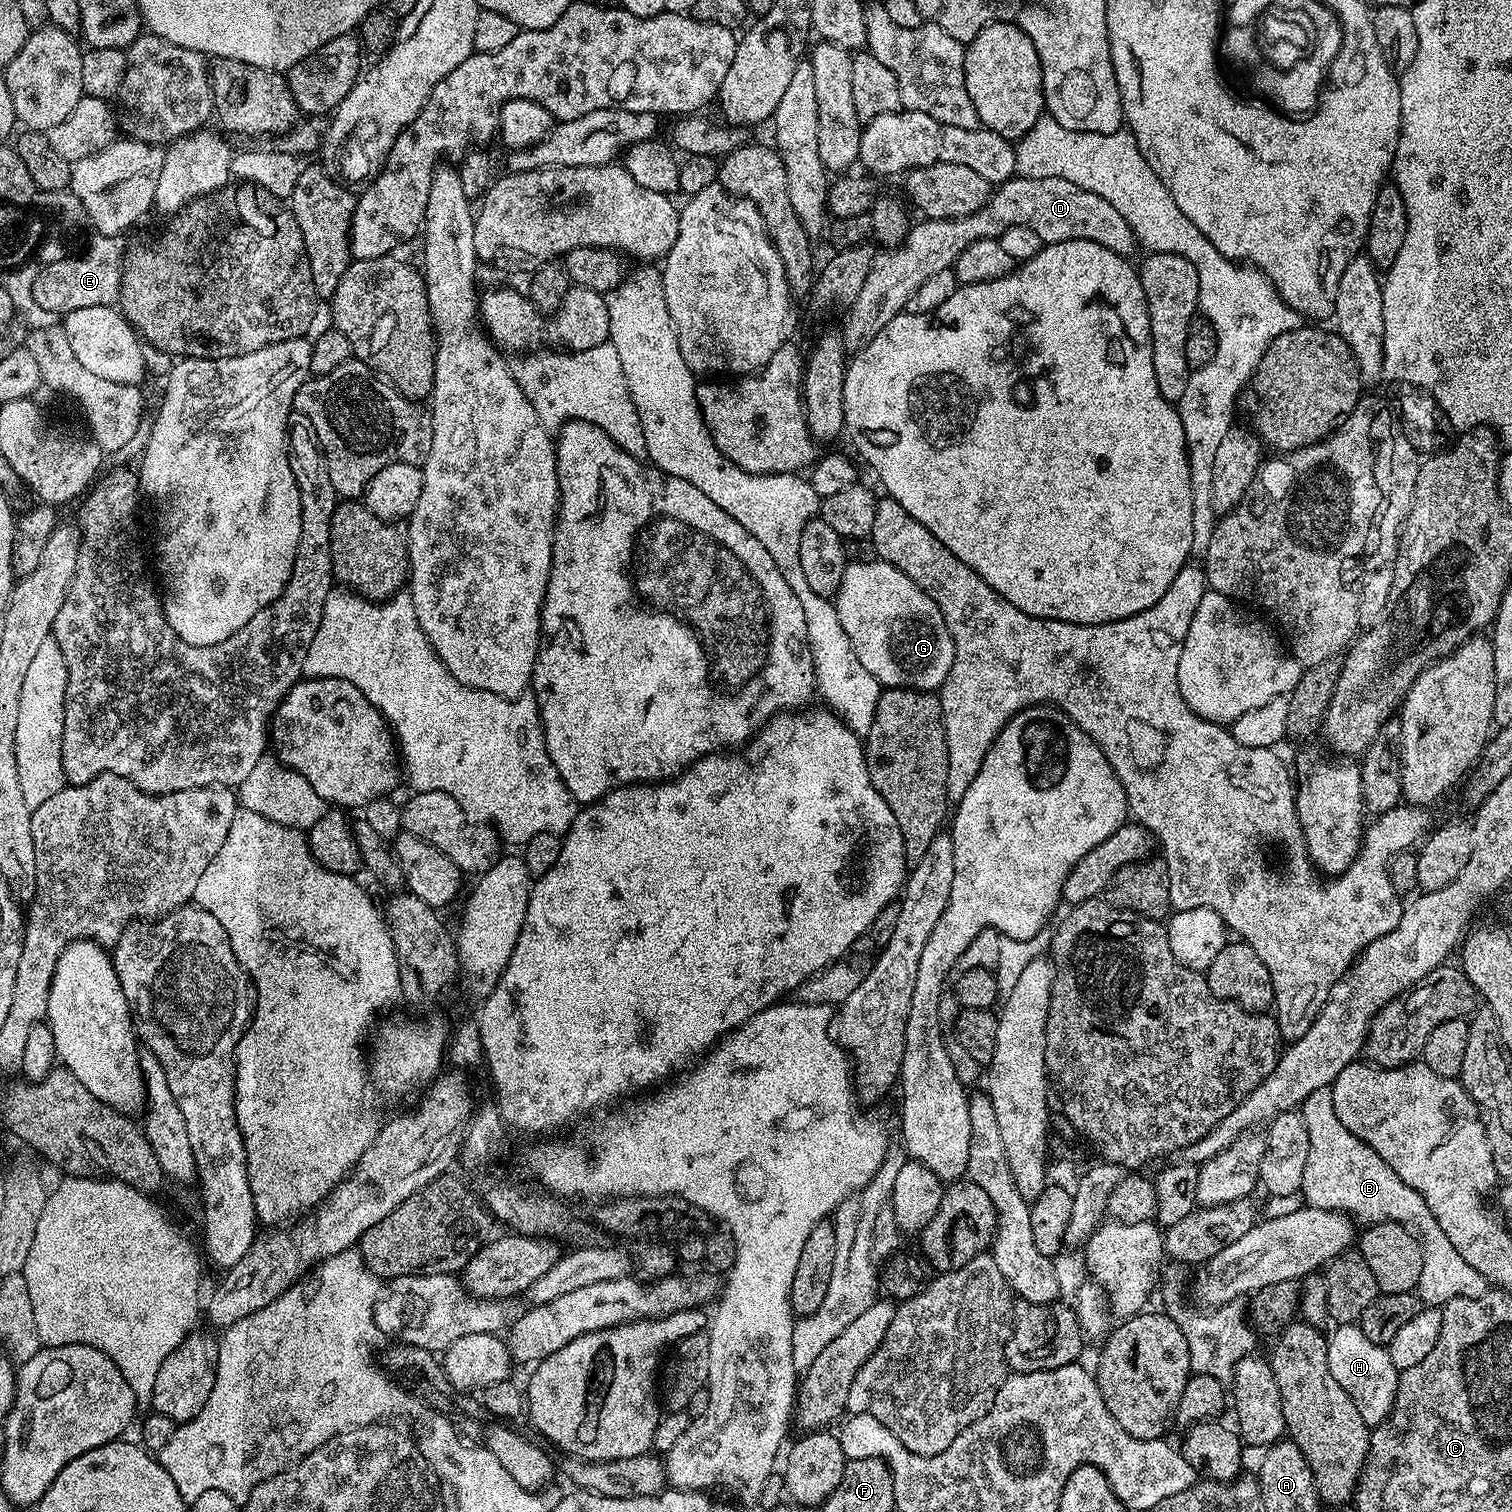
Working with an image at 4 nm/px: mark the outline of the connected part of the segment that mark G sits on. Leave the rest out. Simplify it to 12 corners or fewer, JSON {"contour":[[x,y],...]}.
{"contour":[[850,562],[834,603],[884,688],[935,693],[942,610],[898,566]]}

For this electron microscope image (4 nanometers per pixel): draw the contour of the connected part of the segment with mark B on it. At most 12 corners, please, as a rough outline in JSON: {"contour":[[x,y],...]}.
{"contour":[[1331,1087],[1298,1111],[1307,1207],[1401,1224],[1425,1305],[1482,1298],[1422,1194],[1338,1122]]}

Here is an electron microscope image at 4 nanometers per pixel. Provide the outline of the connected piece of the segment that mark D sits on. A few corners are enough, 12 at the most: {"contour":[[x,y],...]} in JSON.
{"contour":[[1016,176],[986,206],[924,218],[877,251],[842,327],[859,350],[972,242],[1030,226],[1044,244],[1136,235],[1066,178]]}

